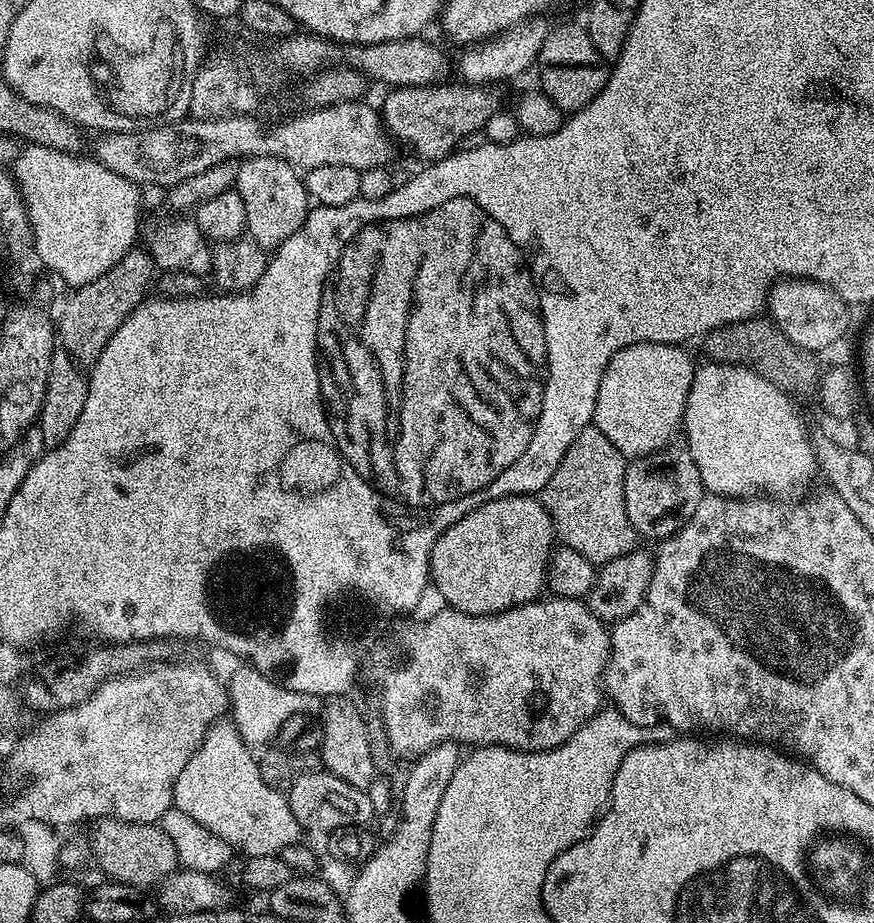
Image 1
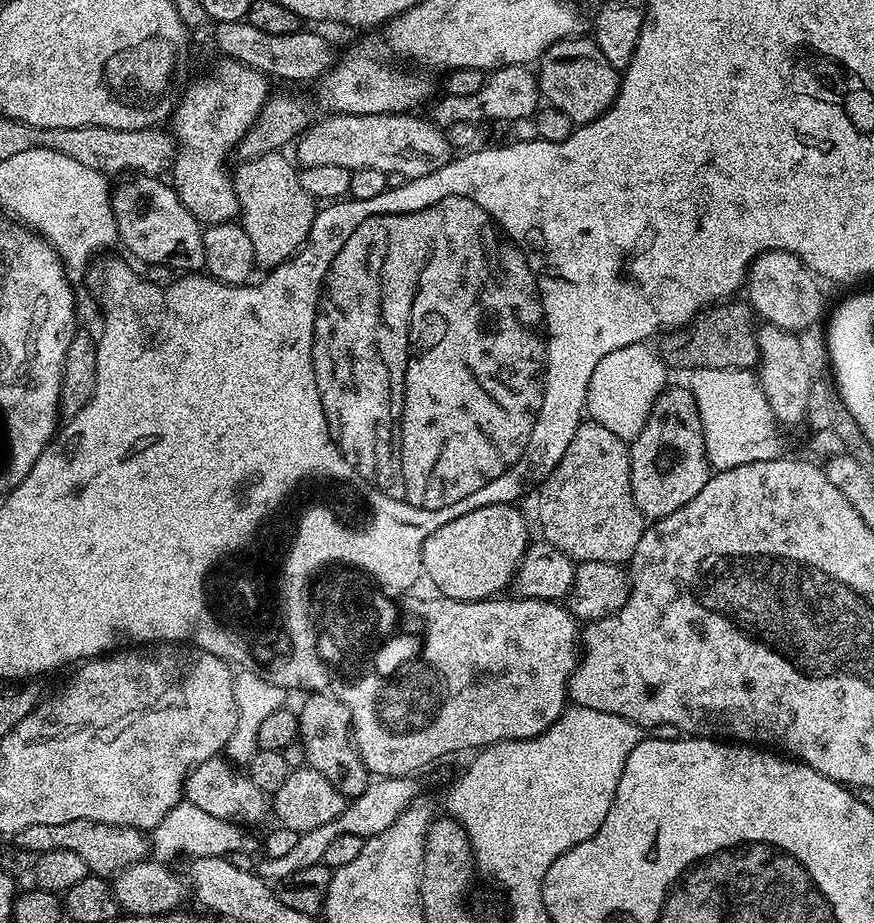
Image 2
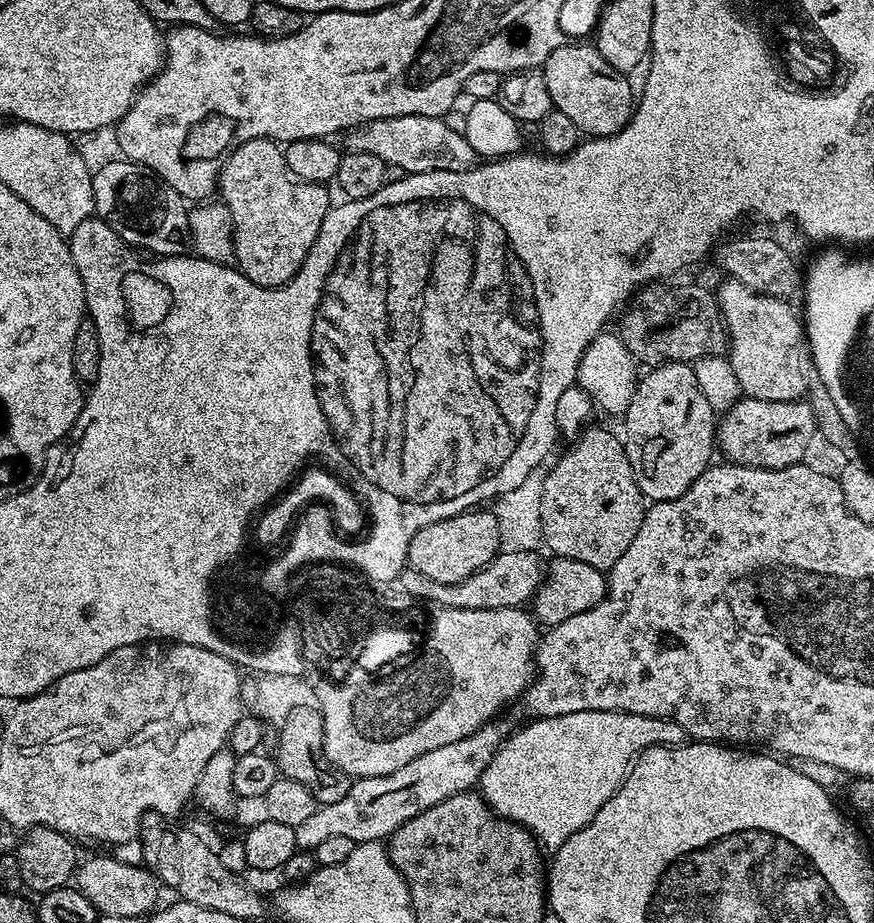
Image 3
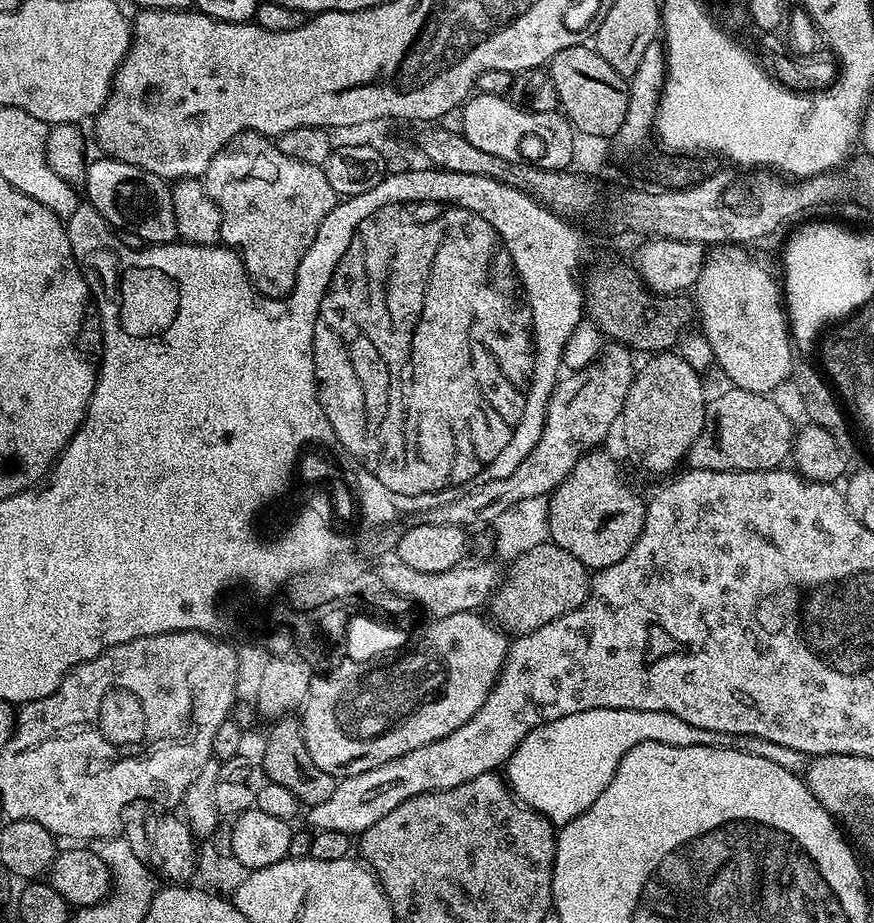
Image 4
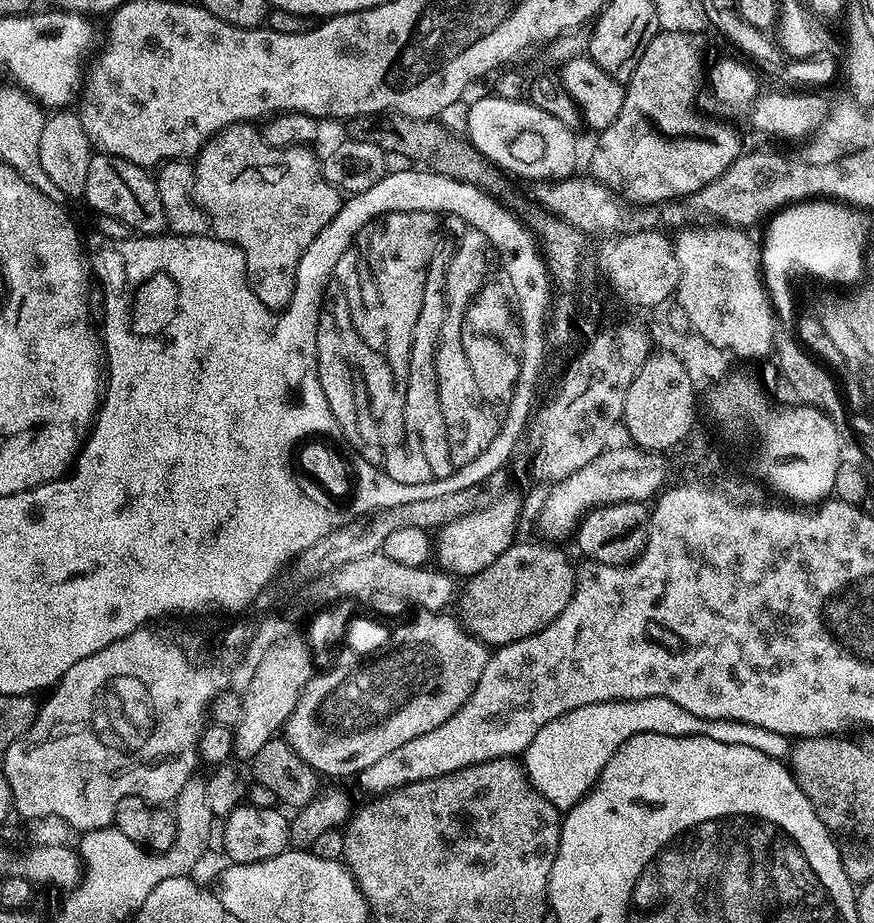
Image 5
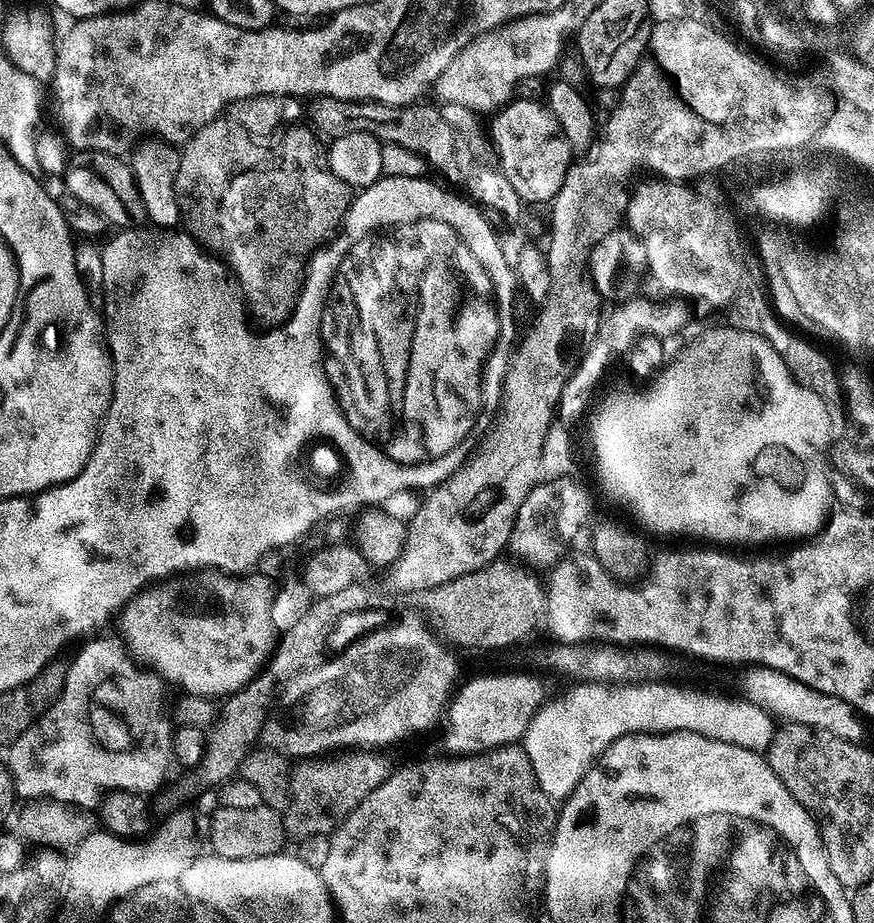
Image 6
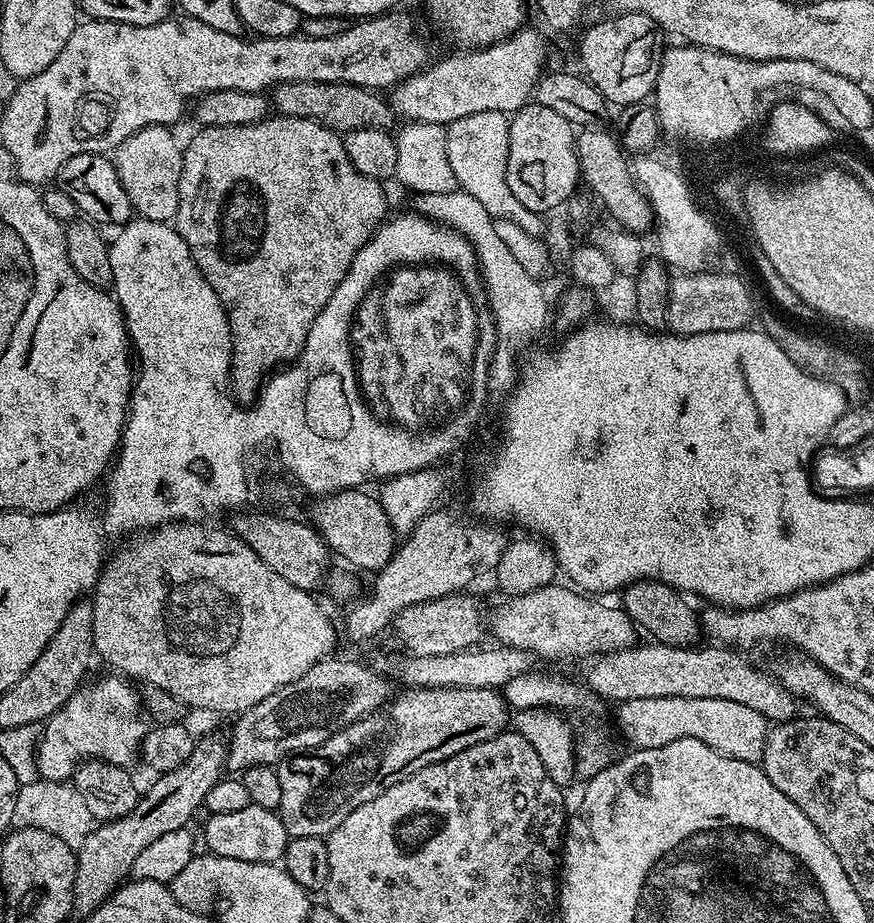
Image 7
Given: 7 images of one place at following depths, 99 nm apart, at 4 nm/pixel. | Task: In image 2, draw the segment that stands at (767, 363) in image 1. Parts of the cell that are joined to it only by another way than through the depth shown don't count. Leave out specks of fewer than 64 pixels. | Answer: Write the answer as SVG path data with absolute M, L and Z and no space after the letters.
M721 302L699 312L685 327L665 332L659 337L658 355L669 369L727 368L755 369L760 363L760 351L756 341L758 320L747 303Z

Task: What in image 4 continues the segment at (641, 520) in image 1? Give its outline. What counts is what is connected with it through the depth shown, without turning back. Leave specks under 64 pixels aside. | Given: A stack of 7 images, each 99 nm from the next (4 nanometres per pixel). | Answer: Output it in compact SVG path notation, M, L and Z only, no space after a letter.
M672 350L660 354L660 360L652 356L656 364L651 364L649 359L643 361L642 366L648 372L642 367L639 370L644 376L635 373L629 393L626 394L622 425L624 444L629 454L650 475L667 477L685 463L688 451L704 429L706 395L704 384L700 381L703 380L701 373L692 369L690 362Z

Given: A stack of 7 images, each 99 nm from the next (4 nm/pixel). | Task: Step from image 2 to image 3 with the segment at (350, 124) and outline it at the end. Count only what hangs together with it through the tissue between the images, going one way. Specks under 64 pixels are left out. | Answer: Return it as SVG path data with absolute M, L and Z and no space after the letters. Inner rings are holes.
M395 116L385 120L375 120L366 126L364 137L358 144L359 151L369 152L382 158L385 164L402 166L407 174L414 172L447 172L450 168L464 171L477 167L478 157L474 146L459 131L448 125L447 119L438 116ZM440 160L460 160L460 164L440 164Z

